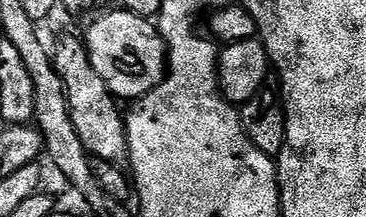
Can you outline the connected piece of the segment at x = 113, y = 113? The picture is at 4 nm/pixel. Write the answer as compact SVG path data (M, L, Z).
M64 34L57 40L56 50L54 46L51 55L54 68L66 88L66 100L74 120L74 132L78 132L78 140L82 140L92 158L117 164L127 163L128 127L122 110L120 114L121 103L110 92L110 88L106 88L106 80L94 72L87 45L81 39L79 42L72 34Z

